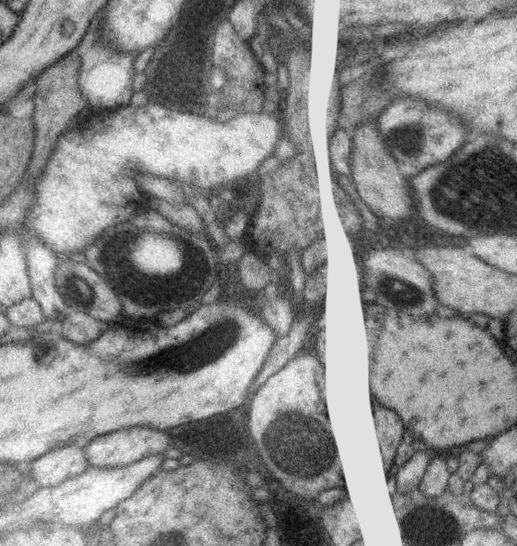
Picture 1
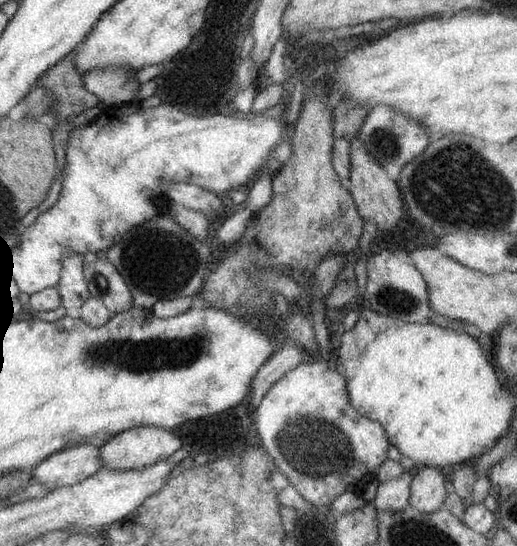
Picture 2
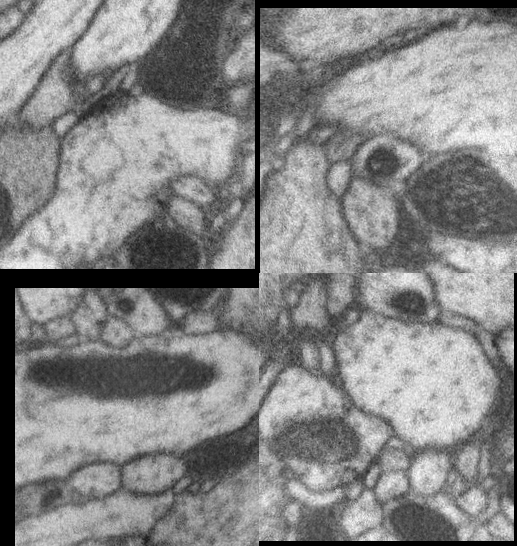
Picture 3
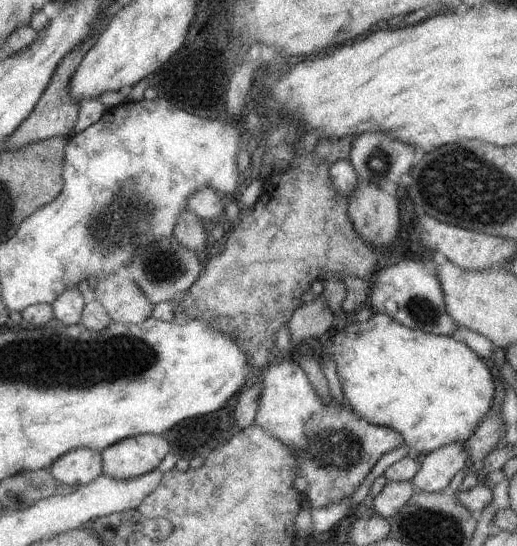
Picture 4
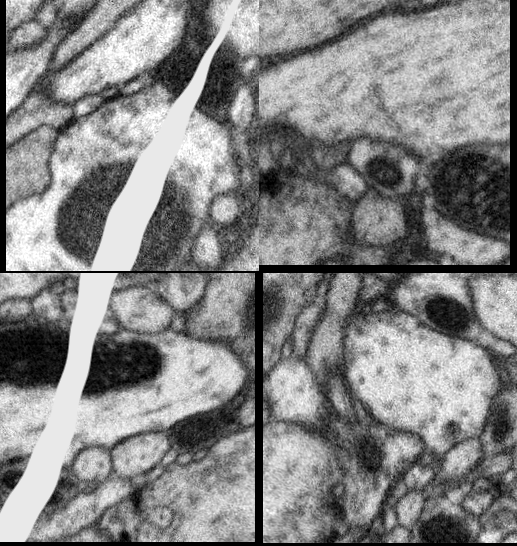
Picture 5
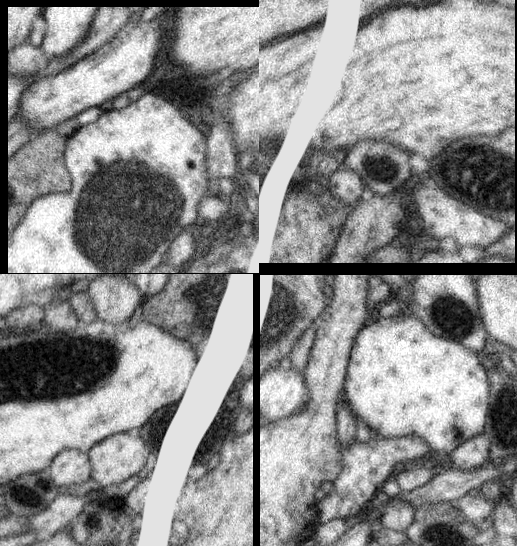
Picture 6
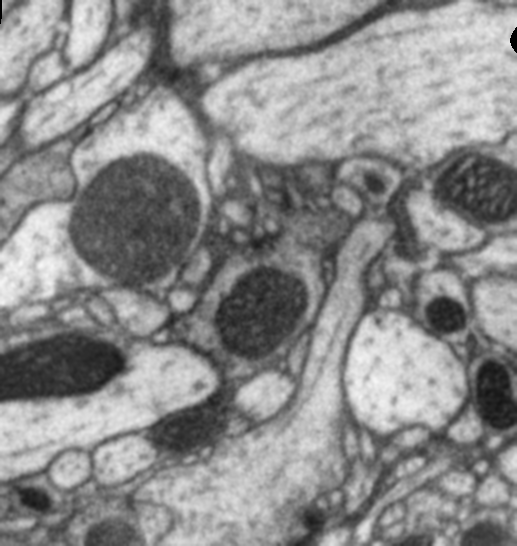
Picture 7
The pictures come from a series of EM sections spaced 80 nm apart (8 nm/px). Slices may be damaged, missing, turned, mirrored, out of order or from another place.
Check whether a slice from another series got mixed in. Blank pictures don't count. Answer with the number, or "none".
none

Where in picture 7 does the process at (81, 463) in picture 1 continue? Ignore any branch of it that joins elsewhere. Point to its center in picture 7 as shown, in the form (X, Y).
(73, 468)

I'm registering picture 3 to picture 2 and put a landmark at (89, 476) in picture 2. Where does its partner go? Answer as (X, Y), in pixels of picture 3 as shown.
(116, 490)

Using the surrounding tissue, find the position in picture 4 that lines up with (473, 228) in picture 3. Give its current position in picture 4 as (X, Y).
(470, 219)

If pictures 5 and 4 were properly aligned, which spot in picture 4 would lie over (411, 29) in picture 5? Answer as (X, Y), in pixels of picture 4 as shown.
(408, 38)

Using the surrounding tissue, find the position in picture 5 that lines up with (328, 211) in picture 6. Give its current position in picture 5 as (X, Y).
(332, 211)

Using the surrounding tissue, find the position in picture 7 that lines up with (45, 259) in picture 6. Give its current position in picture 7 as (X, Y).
(39, 257)

